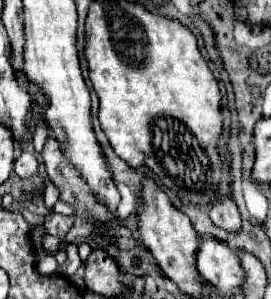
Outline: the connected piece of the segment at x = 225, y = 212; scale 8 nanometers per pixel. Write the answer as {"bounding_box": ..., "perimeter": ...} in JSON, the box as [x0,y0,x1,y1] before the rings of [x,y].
{"bounding_box":[208,196,240,232],"perimeter":[[[220,196],[208,214],[216,226],[220,226],[228,232],[240,230],[240,214],[238,214],[238,208],[230,196]]]}

